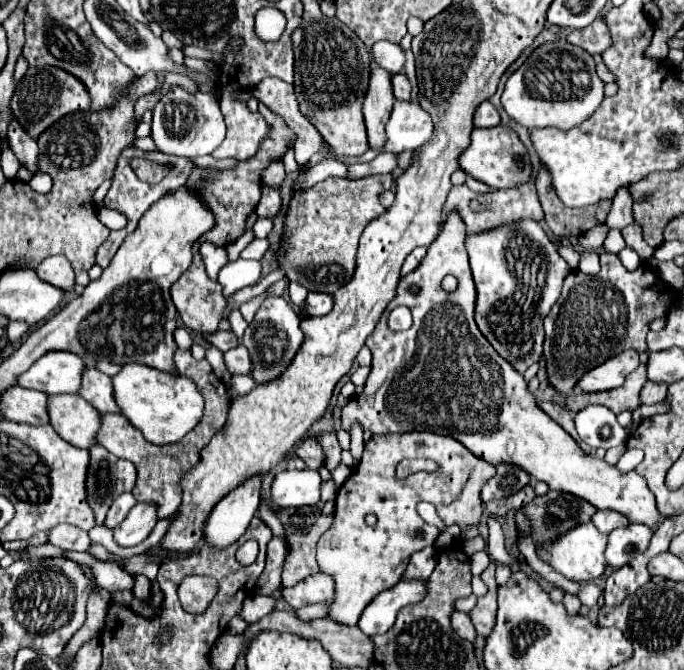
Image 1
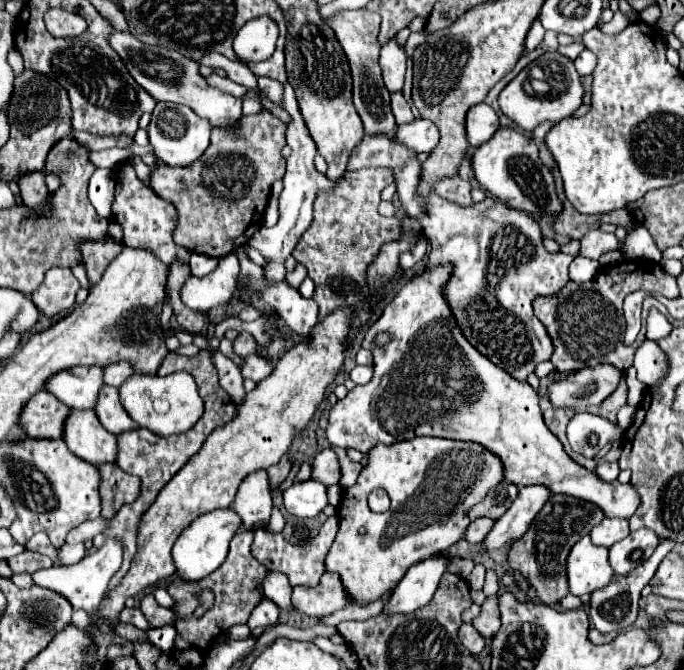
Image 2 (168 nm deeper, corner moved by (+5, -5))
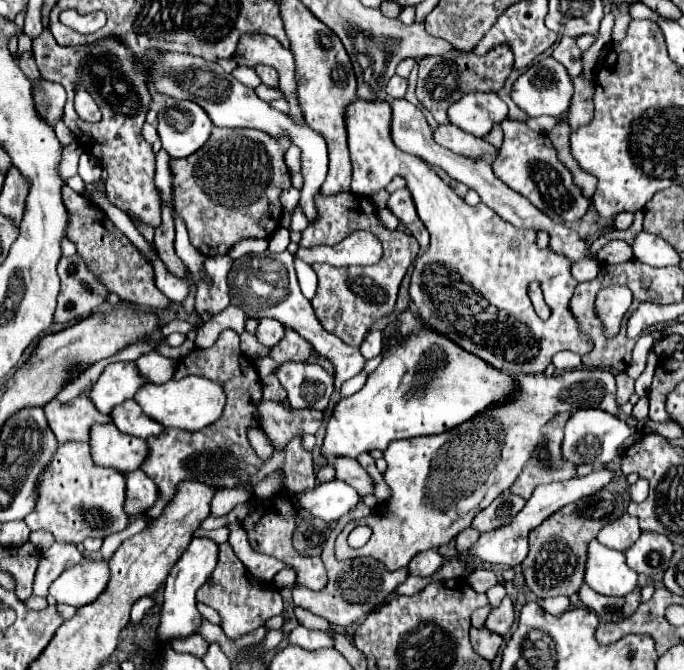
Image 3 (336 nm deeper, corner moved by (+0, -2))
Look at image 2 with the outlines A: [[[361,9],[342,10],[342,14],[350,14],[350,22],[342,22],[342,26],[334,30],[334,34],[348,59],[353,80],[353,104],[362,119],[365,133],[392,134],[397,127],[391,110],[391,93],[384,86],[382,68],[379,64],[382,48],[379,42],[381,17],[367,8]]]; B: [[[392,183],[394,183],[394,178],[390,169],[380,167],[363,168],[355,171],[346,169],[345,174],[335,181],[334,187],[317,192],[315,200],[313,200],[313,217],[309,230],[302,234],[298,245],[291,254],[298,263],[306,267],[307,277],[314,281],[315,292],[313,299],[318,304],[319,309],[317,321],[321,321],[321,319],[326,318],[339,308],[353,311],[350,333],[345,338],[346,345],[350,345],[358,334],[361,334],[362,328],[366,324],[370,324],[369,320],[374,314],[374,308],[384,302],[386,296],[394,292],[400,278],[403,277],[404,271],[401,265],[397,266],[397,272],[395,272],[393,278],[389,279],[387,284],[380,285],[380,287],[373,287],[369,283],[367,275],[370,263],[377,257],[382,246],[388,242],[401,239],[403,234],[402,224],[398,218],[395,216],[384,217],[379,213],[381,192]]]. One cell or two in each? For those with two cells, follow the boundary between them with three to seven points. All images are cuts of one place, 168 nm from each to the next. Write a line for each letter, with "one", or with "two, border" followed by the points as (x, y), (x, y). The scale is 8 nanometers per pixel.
A: one
B: one

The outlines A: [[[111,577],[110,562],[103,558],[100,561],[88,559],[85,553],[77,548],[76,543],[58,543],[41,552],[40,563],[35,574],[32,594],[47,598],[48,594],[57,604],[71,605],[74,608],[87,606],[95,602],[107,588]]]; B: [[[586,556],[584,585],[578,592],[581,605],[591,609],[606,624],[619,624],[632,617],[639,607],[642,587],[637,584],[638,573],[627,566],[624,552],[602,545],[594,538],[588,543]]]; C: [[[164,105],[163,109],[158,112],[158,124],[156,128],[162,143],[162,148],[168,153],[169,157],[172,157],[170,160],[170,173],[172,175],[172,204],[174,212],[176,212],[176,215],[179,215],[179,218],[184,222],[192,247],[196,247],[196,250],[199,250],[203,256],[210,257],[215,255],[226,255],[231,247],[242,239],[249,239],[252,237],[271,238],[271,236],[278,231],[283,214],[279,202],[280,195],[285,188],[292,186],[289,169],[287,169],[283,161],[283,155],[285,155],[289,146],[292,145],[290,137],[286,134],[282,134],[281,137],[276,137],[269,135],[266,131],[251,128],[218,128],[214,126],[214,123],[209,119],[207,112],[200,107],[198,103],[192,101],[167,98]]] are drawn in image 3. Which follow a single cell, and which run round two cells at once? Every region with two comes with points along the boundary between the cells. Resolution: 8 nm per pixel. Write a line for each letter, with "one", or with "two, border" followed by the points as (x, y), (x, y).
A: two, border (85, 556), (63, 570), (50, 583), (47, 590), (48, 593)
B: two, border (584, 584), (600, 594), (608, 595), (626, 594), (637, 585)
C: two, border (214, 126), (208, 138), (199, 148), (187, 156), (172, 158)

